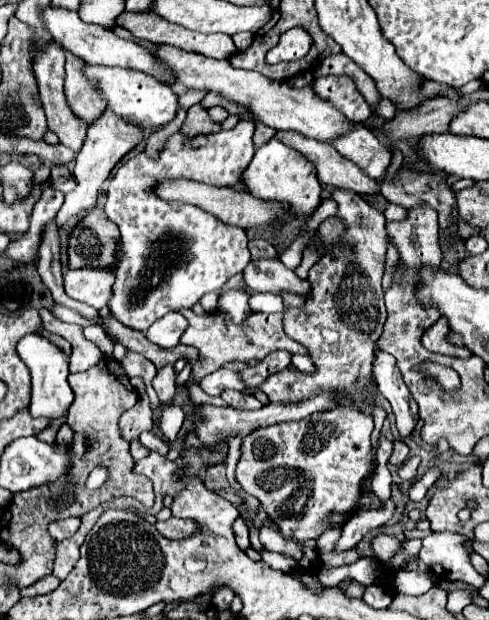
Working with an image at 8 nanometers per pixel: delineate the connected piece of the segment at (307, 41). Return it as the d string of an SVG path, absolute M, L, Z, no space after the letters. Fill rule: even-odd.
M291 28L281 35L281 42L266 55L268 64L276 64L283 60L299 60L303 58L313 44L313 38L305 28Z

